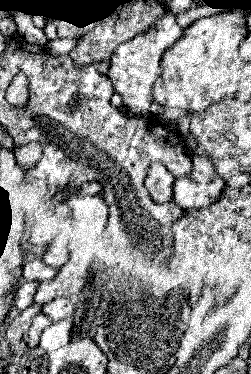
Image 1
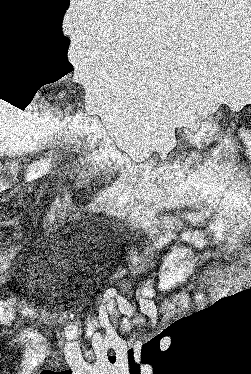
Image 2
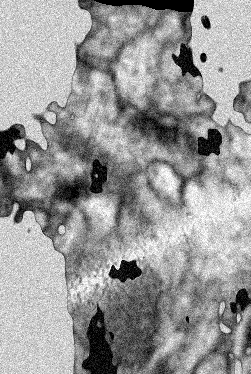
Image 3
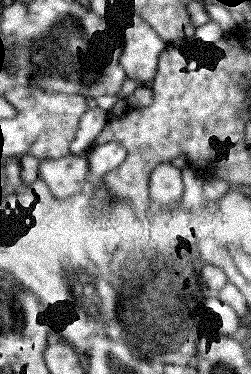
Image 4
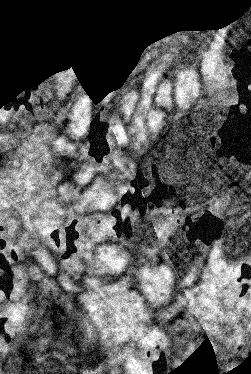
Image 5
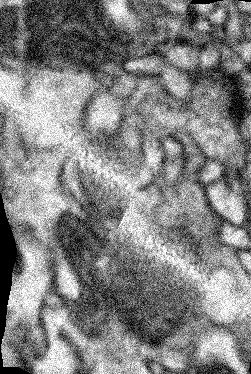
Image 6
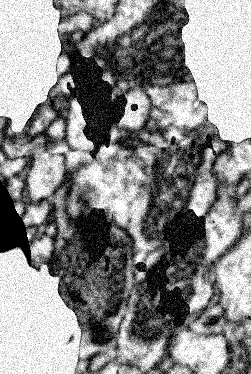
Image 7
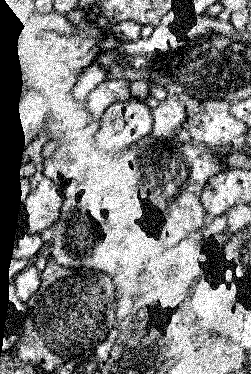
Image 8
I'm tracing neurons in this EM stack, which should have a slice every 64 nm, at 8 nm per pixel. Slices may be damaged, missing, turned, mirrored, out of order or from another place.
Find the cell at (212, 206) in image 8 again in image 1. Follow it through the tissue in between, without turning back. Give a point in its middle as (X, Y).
(200, 189)

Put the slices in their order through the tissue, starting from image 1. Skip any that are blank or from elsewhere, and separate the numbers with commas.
1, 3, 4, 5, 6, 2, 7, 8

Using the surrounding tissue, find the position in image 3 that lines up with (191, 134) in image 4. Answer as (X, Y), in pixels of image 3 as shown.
(79, 152)

